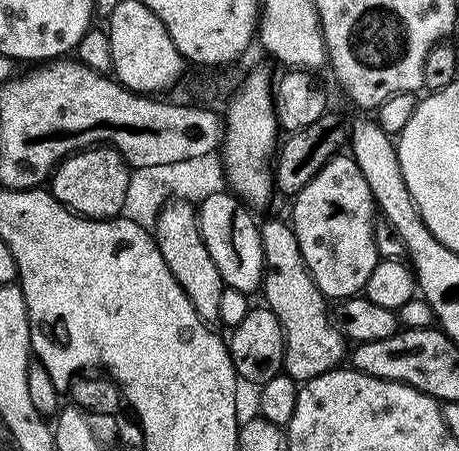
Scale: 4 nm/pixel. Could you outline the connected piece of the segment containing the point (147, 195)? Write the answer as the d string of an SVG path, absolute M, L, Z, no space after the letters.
M216 152L205 156L180 160L175 164L156 165L133 169L130 173L127 195L121 217L133 223L150 228L153 227L159 211L169 196L182 198L186 201L201 202L208 195L221 193L226 186L225 169L221 155Z

